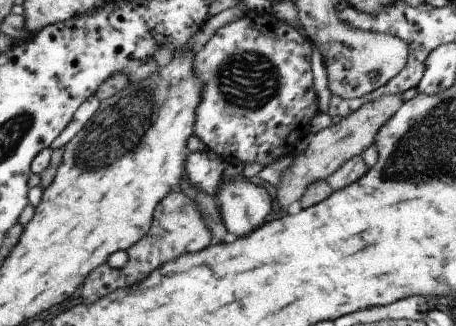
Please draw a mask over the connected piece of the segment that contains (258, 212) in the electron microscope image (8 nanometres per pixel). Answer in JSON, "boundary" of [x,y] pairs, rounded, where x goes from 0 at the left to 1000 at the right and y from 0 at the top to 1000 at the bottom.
{"boundary":[[[507,543],[480,574],[487,620],[485,644],[498,702],[520,727],[542,727],[568,696],[577,696],[599,653],[603,598],[586,574],[555,561],[535,546]]]}

